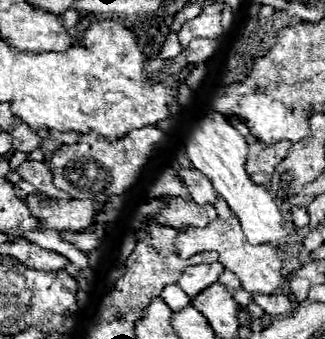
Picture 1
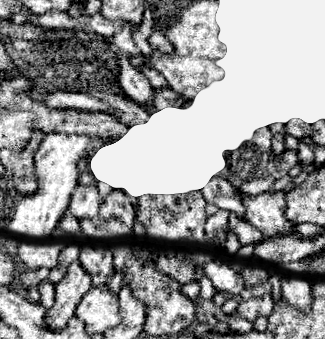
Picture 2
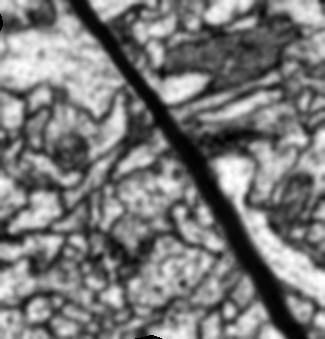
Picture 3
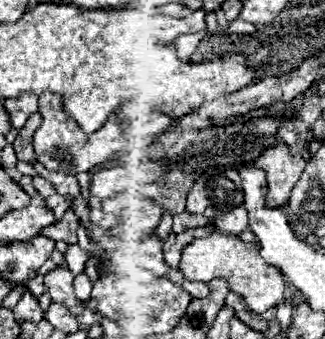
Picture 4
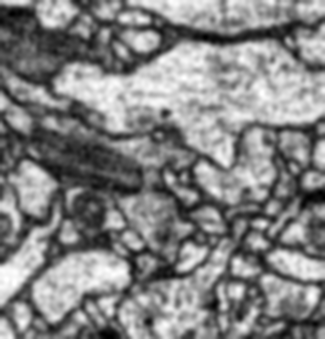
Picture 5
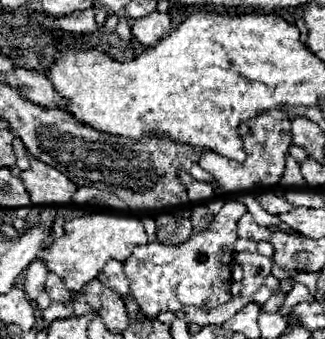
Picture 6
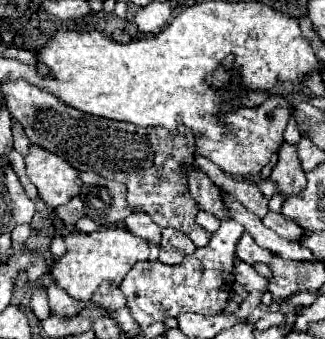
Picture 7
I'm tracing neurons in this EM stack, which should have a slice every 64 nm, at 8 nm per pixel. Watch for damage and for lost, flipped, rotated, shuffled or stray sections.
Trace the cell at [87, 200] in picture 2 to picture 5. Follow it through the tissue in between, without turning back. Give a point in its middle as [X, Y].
[69, 235]

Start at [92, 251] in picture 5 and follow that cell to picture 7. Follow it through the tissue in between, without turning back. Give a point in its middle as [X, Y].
[91, 259]

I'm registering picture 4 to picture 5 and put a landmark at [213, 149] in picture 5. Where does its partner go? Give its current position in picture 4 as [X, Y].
[102, 116]

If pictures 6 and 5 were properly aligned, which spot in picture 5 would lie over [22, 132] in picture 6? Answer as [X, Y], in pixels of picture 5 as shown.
[10, 129]

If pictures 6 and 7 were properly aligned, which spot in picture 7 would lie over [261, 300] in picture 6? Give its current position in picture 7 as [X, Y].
[262, 317]

